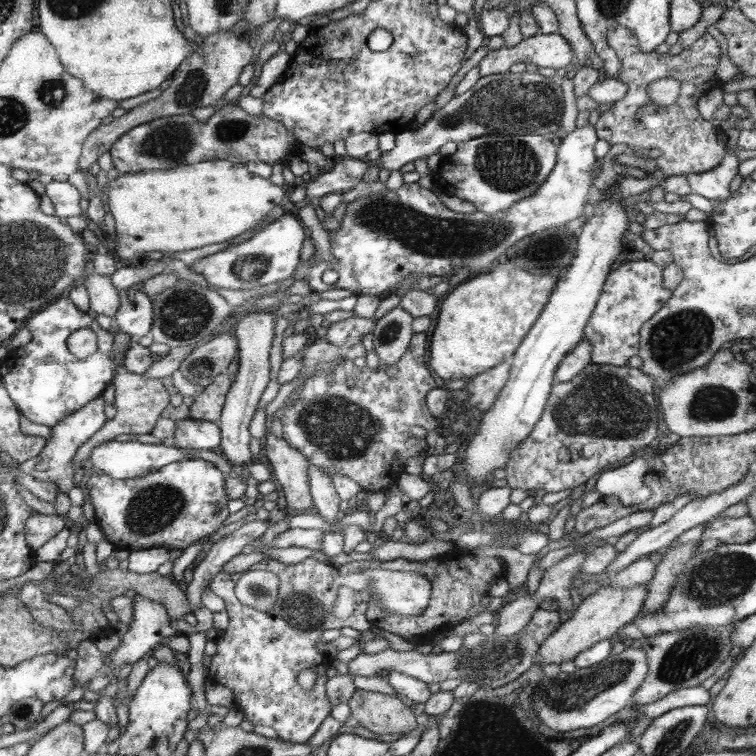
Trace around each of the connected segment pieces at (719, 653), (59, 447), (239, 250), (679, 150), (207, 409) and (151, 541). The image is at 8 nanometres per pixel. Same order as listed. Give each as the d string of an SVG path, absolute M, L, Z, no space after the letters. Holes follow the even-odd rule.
M736 624L728 626L692 626L686 630L674 632L660 632L656 636L648 637L643 645L647 652L651 670L646 680L635 693L634 703L646 705L664 698L668 693L679 688L694 688L700 686L704 680L716 672L722 662L728 661L733 648L730 633Z
M100 395L95 400L92 400L91 404L80 409L79 412L72 413L63 421L56 423L55 426L51 427L50 439L47 440L43 453L38 457L30 458L28 461L20 463L18 469L30 476L34 476L39 482L54 482L58 491L68 493L75 487L75 478L80 474L79 467L71 464L72 458L84 442L87 442L94 434L99 433L106 425L107 418L104 408L106 408L106 402Z
M282 215L268 226L252 236L249 241L238 245L230 245L221 251L196 260L190 269L202 274L208 286L229 288L232 290L248 290L264 284L283 281L290 278L300 264L300 248L308 239L299 217L295 215Z
M622 26L610 30L607 38L623 61L623 70L616 78L627 85L627 92L610 110L601 112L598 121L593 124L599 138L611 145L626 144L633 154L646 160L653 160L646 152L650 148L658 148L662 154L654 162L658 166L657 172L666 177L702 174L714 170L725 155L728 133L725 129L710 124L708 119L704 120L698 114L696 104L704 94L722 83L715 74L720 60L718 41L706 32L688 49L670 55L640 51L634 33ZM660 78L674 78L680 82L678 99L670 106L656 104L648 97L648 81Z
M224 372L216 376L211 385L194 399L189 407L189 419L218 423L222 420L222 412L227 402L227 393L235 384L236 372Z
M202 459L174 462L144 477L114 479L110 475L95 471L86 482L96 512L95 522L106 535L108 542L116 549L128 551L156 547L184 550L197 540L212 534L228 516L229 495L226 485L224 474L214 464Z

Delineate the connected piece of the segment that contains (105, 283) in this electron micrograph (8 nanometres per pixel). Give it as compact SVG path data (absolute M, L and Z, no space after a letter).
M90 272L84 280L88 291L90 307L97 314L105 314L114 318L120 307L119 290L116 289L110 275L100 275Z

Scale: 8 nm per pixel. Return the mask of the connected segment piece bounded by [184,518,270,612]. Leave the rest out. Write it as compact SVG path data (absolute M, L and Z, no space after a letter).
M254 518L248 523L244 522L238 530L224 535L222 539L212 545L206 558L196 566L192 582L184 586L192 612L204 607L200 598L202 592L209 588L212 578L222 572L223 566L234 556L241 557L243 550L252 541L260 539L268 527L270 527L270 520L264 521Z

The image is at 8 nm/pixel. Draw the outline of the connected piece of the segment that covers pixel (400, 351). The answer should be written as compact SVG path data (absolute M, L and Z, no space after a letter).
M397 306L376 322L373 328L373 349L379 364L394 364L407 353L415 336L414 316Z

